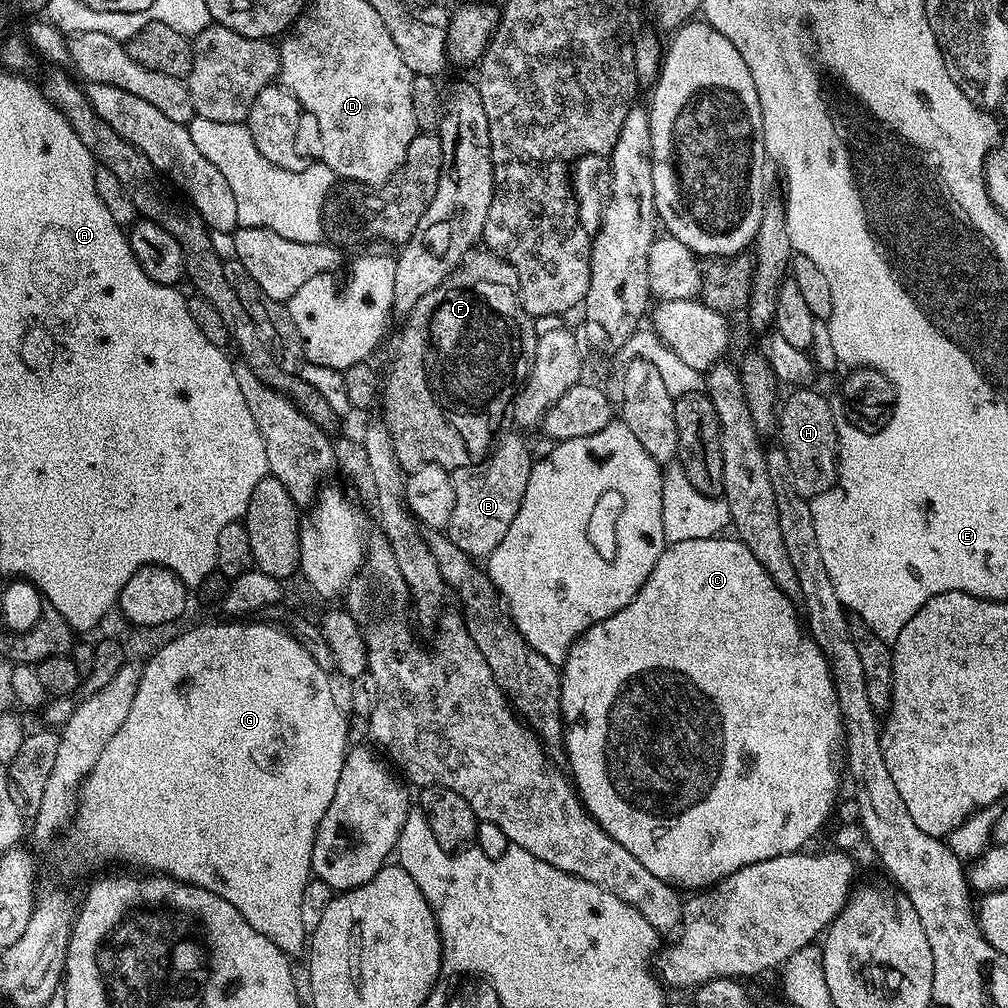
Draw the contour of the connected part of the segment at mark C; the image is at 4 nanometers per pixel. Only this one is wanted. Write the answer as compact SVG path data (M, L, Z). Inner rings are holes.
M708 537L669 543L658 558L650 578L646 578L646 582L640 587L635 598L610 618L587 628L581 634L580 639L572 643L572 648L560 668L560 689L562 690L560 701L564 715L562 748L563 751L568 751L568 764L572 767L570 776L574 781L574 787L580 801L587 808L588 813L598 822L598 826L602 826L602 830L606 830L606 834L610 834L610 838L614 838L614 842L626 846L626 850L630 850L630 854L634 854L634 858L638 858L638 862L642 862L642 866L646 866L646 870L650 870L650 874L654 874L654 878L662 878L662 882L672 885L677 890L685 890L684 888L707 890L712 885L720 883L730 874L734 874L754 862L766 862L766 858L789 856L791 852L801 851L807 845L804 843L827 822L828 815L831 814L832 807L836 804L836 795L840 792L840 776L842 780L841 769L840 772L836 769L836 744L838 748L842 740L844 719L840 717L840 700L836 697L836 686L832 681L832 670L828 666L828 659L824 657L820 647L812 641L811 635L806 631L805 625L798 615L798 608L793 597L787 596L782 590L778 590L774 578L770 578L770 574L766 574L766 570L762 570L762 562L758 562L758 558L754 558L754 554L750 554L750 550L741 540L724 539Z

